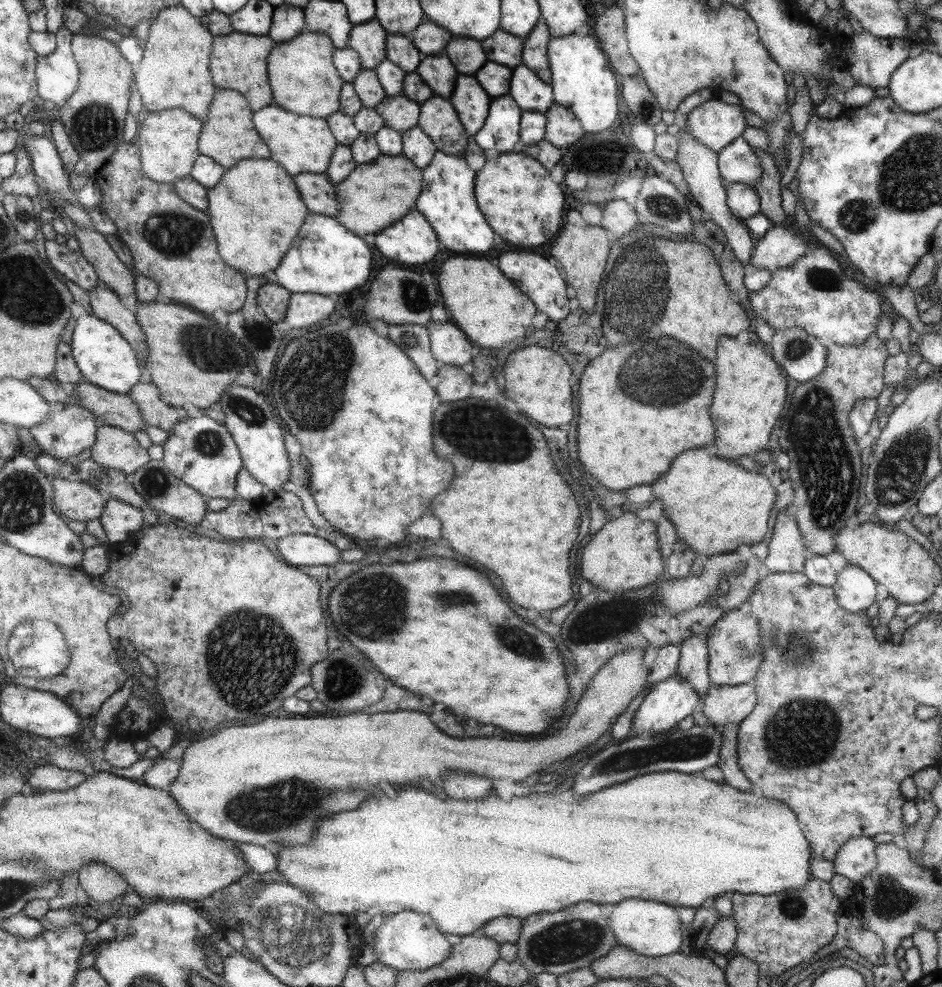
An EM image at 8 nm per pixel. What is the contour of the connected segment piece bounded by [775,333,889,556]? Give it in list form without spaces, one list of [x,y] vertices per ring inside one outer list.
[[[871,333],[860,345],[827,345],[825,366],[817,376],[807,382],[800,383],[790,394],[791,402],[787,410],[783,410],[783,424],[777,419],[775,434],[781,446],[781,452],[789,456],[789,480],[793,486],[793,501],[791,508],[795,508],[795,519],[800,530],[801,538],[805,538],[806,545],[812,555],[829,554],[835,551],[836,536],[843,530],[845,520],[855,514],[855,500],[857,488],[861,478],[861,460],[859,450],[855,444],[855,437],[848,414],[855,402],[860,399],[876,398],[883,389],[884,365],[888,358],[885,342]]]

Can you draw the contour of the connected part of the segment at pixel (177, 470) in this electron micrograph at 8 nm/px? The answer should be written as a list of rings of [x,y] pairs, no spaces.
[[[202,415],[197,418],[183,417],[177,421],[168,431],[167,438],[160,446],[163,452],[161,460],[172,475],[179,478],[186,486],[209,498],[225,498],[233,500],[236,497],[237,474],[243,469],[241,456],[236,443],[232,441],[231,434],[221,423]]]

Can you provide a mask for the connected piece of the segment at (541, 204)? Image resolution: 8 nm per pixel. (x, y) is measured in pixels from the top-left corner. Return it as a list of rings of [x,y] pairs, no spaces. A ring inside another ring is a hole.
[[[519,150],[499,153],[497,158],[487,160],[476,176],[477,206],[481,206],[481,214],[489,218],[489,226],[497,230],[501,240],[521,246],[539,246],[559,232],[565,202],[563,192],[549,180],[547,170],[529,155]]]

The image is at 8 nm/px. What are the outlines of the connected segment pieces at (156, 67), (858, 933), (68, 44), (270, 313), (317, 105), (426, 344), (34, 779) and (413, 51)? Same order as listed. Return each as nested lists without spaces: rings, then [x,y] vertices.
[[[180,5],[161,10],[151,21],[148,32],[145,42],[141,43],[143,56],[133,75],[136,91],[141,94],[141,104],[147,108],[144,113],[183,108],[204,124],[209,102],[217,90],[211,84],[211,72],[207,72],[212,34]]]
[[[841,916],[836,922],[837,938],[829,942],[829,946],[823,946],[814,954],[817,958],[823,958],[827,954],[837,952],[839,948],[854,950],[859,956],[874,966],[883,965],[883,944],[873,932],[865,930],[857,920],[851,920],[849,916]]]
[[[67,28],[65,32],[59,32],[58,50],[49,56],[38,57],[36,70],[38,82],[38,94],[46,101],[63,106],[77,92],[80,85],[80,66],[76,61],[73,50],[74,34]]]
[[[265,283],[256,290],[256,303],[272,323],[284,320],[291,293],[277,284]]]
[[[304,30],[291,41],[277,44],[272,52],[268,58],[268,77],[277,106],[285,106],[285,110],[291,110],[293,114],[321,119],[340,110],[337,96],[340,96],[339,88],[345,82],[333,66],[335,48],[327,35]]]
[[[388,324],[387,338],[393,341],[412,361],[417,370],[428,381],[429,386],[437,384],[436,372],[439,364],[430,353],[430,340],[426,327],[421,325]]]
[[[48,763],[41,764],[26,776],[27,793],[39,793],[45,790],[71,790],[85,782],[89,776],[79,771],[61,768]]]
[[[395,34],[386,36],[385,56],[389,62],[396,63],[406,73],[415,72],[423,57],[411,39]]]

